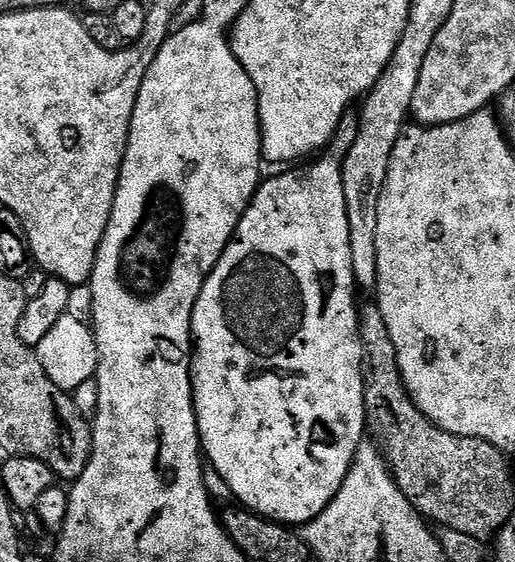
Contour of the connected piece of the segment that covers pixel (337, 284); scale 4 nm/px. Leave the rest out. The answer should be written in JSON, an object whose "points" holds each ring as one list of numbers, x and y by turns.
{"points":[[355,107,348,108,341,113,340,123,328,146,330,150,319,158,312,173,284,170,281,171,284,172,281,176,270,177,257,192,255,189,251,193,242,215,237,219,232,239,208,273,192,311,192,409,196,411,196,433,200,435,203,455,207,463,225,479,231,495,236,500,240,499,239,503,245,509,283,526,303,526,324,512,326,505,336,497,336,491,344,485,356,450,366,436,361,338,358,335,358,319,356,320,356,296,352,293,354,277,342,176,344,158,358,139,359,122,359,111]]}

